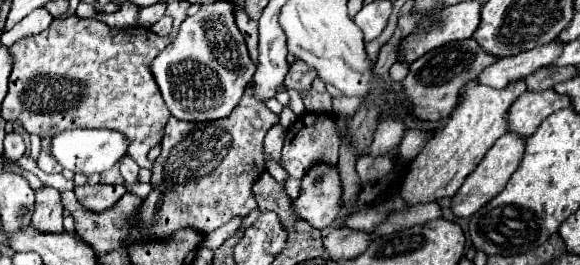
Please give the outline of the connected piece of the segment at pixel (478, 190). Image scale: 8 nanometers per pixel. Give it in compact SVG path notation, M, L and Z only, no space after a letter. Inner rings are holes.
M504 133L494 145L492 149L484 155L484 159L478 163L478 167L466 177L466 181L462 183L462 187L458 189L458 193L452 197L452 213L456 217L470 217L472 213L476 213L482 205L486 205L492 197L496 197L504 185L508 183L510 175L518 169L520 159L524 155L524 145L526 141L514 133Z

